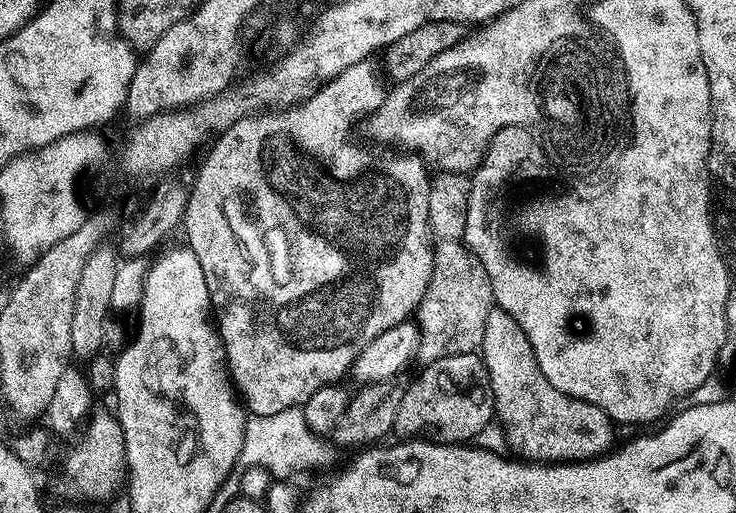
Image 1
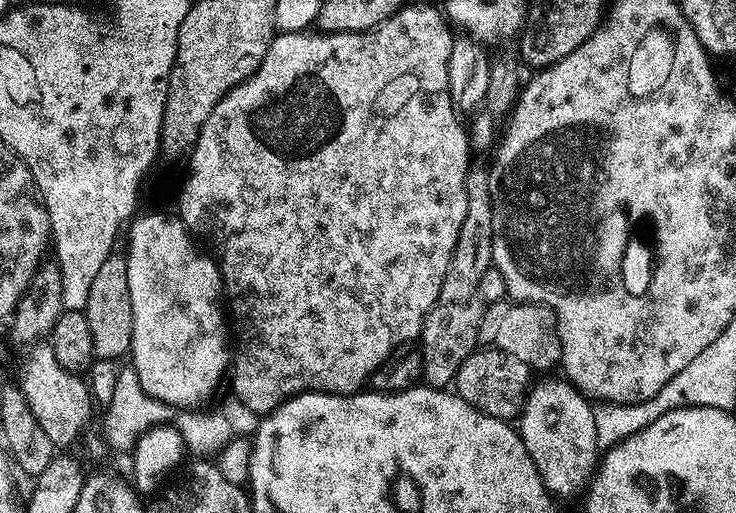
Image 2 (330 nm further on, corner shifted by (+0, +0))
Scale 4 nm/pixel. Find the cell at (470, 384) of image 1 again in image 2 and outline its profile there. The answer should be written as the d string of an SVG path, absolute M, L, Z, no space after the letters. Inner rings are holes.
M485 347L477 350L462 362L454 381L454 391L457 396L480 412L485 412L490 418L515 421L524 410L524 402L528 398L530 368L516 357L506 353L501 348Z

